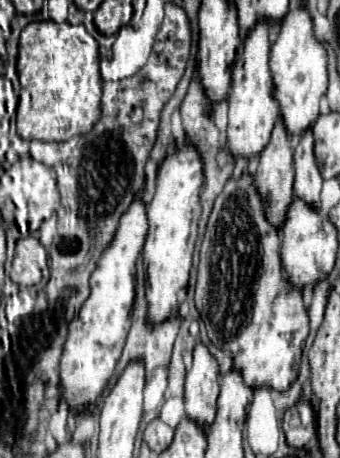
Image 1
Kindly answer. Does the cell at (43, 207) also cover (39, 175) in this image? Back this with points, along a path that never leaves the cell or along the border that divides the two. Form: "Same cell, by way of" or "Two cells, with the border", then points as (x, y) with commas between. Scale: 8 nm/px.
Same cell, by way of (36, 191)

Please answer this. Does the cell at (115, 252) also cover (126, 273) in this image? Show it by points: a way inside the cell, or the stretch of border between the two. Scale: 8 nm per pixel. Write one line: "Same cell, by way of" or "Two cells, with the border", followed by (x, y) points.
Same cell, by way of (123, 263)

